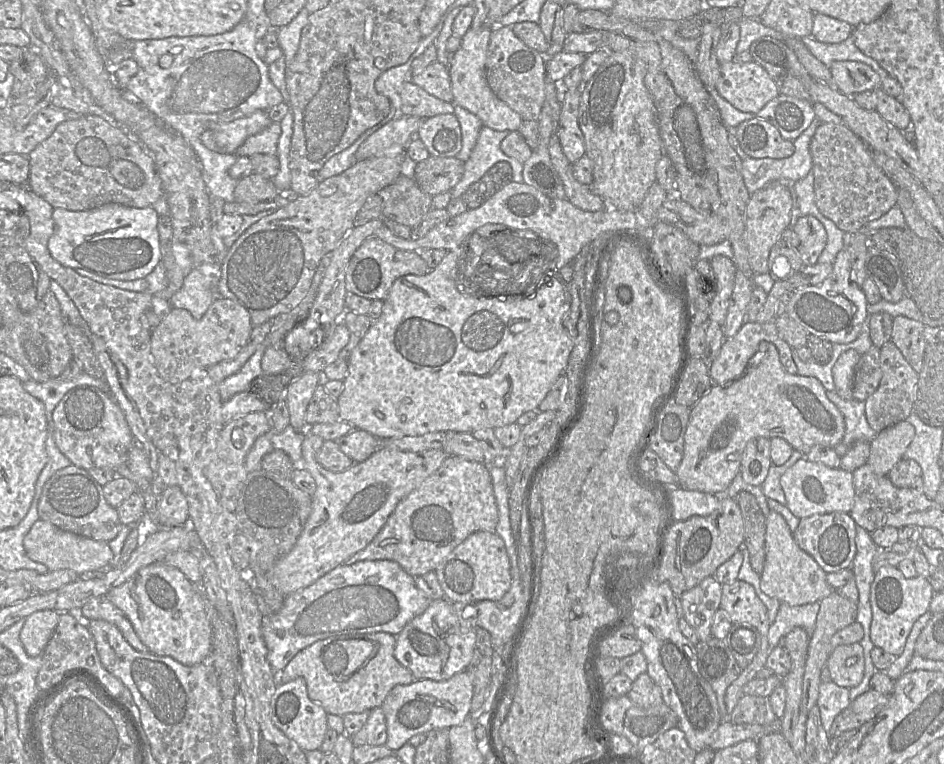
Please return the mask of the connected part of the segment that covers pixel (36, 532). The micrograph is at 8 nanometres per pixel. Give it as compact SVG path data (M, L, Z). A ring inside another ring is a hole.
M38 519L25 535L23 547L31 560L45 565L48 570L68 569L79 576L85 572L97 571L110 565L114 558L114 554L106 542L61 530L41 519Z

